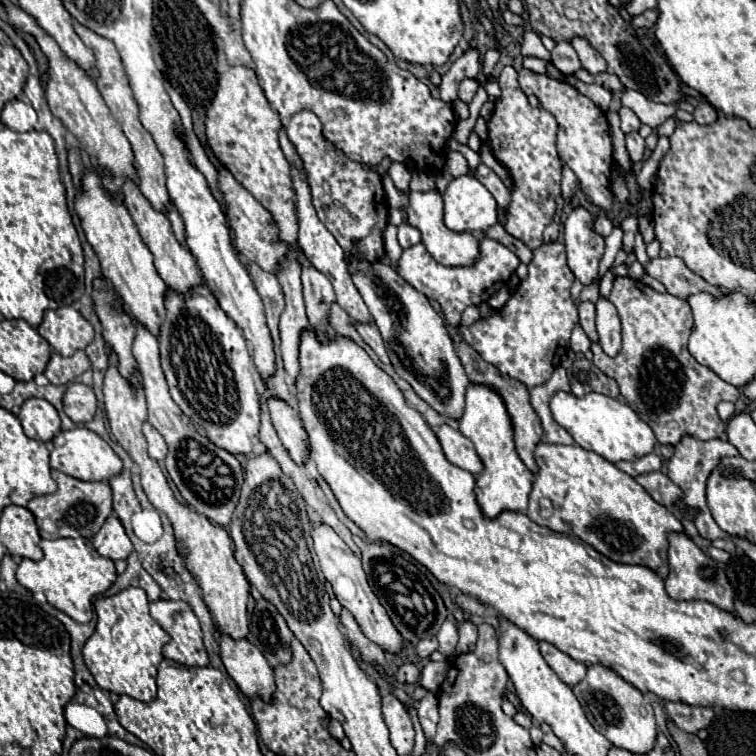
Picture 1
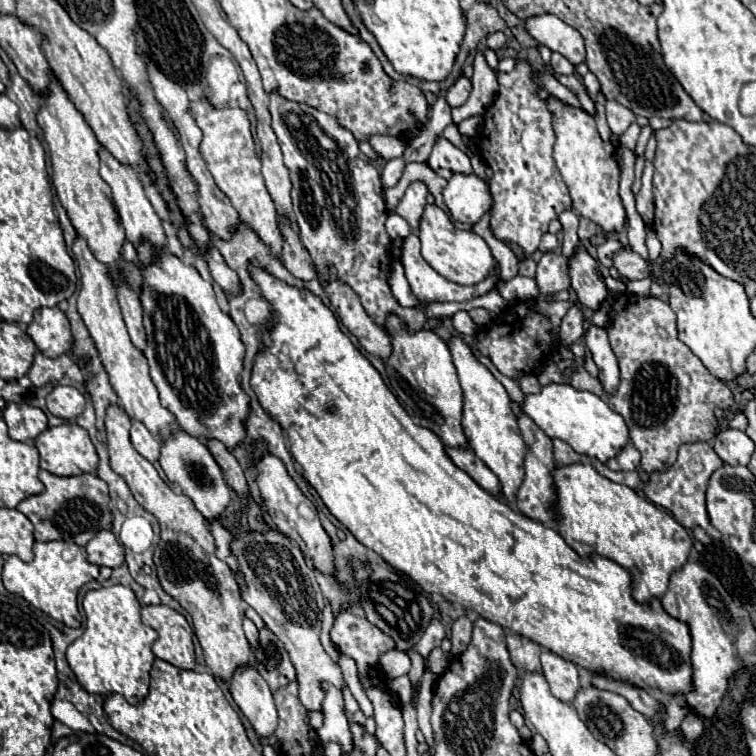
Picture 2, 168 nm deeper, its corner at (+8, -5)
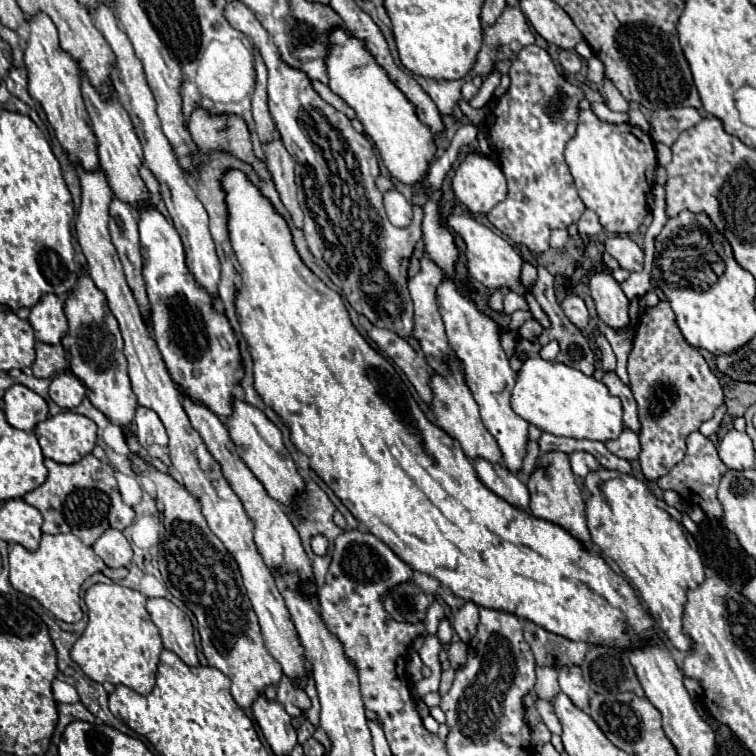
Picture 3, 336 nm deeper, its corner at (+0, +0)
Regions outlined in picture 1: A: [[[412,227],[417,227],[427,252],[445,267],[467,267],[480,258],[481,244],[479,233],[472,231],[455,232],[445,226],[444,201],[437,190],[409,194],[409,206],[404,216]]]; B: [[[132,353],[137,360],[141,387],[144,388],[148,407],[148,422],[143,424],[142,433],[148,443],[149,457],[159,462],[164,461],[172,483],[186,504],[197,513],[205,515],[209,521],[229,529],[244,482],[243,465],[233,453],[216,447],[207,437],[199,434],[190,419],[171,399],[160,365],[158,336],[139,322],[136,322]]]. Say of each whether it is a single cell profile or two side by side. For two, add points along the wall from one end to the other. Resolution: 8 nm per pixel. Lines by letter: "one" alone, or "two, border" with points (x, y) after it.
A: one
B: two, border (148, 421), (166, 443), (167, 451), (164, 460)

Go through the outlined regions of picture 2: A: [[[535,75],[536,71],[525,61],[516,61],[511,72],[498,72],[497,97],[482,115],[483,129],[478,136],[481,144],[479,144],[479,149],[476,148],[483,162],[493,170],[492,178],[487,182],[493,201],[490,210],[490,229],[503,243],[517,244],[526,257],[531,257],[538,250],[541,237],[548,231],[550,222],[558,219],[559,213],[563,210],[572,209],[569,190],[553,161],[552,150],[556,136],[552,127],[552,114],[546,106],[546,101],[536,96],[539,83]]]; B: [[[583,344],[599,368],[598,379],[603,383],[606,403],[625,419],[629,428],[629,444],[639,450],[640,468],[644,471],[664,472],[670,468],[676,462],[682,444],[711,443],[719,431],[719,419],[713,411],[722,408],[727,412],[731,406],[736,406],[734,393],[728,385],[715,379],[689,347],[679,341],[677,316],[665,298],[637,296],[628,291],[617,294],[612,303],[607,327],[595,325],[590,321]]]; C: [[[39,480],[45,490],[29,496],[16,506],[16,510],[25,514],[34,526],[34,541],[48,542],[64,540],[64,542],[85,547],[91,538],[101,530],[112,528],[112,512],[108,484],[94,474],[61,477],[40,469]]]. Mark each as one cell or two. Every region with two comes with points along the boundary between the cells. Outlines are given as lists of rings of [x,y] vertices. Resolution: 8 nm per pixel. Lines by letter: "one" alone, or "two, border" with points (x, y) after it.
A: one
B: two, border (606, 327), (607, 339), (619, 368), (618, 383), (614, 390), (606, 395)
C: one

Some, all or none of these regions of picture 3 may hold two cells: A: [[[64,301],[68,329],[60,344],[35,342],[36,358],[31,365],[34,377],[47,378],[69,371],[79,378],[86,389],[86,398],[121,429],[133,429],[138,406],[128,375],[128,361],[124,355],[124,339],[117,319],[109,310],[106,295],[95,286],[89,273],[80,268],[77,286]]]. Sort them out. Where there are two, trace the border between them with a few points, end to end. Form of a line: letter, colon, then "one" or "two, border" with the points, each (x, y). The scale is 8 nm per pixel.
A: two, border (61, 343), (67, 358), (68, 370)

